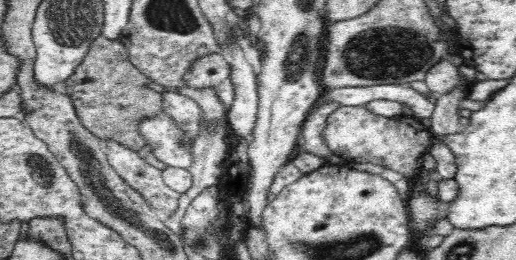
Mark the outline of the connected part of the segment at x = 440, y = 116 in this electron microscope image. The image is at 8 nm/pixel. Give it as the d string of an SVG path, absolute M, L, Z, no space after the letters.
M464 84L456 91L444 94L436 100L436 108L434 108L434 114L430 118L430 129L438 137L454 135L463 130L458 111L460 102L466 98L468 90L468 84Z

